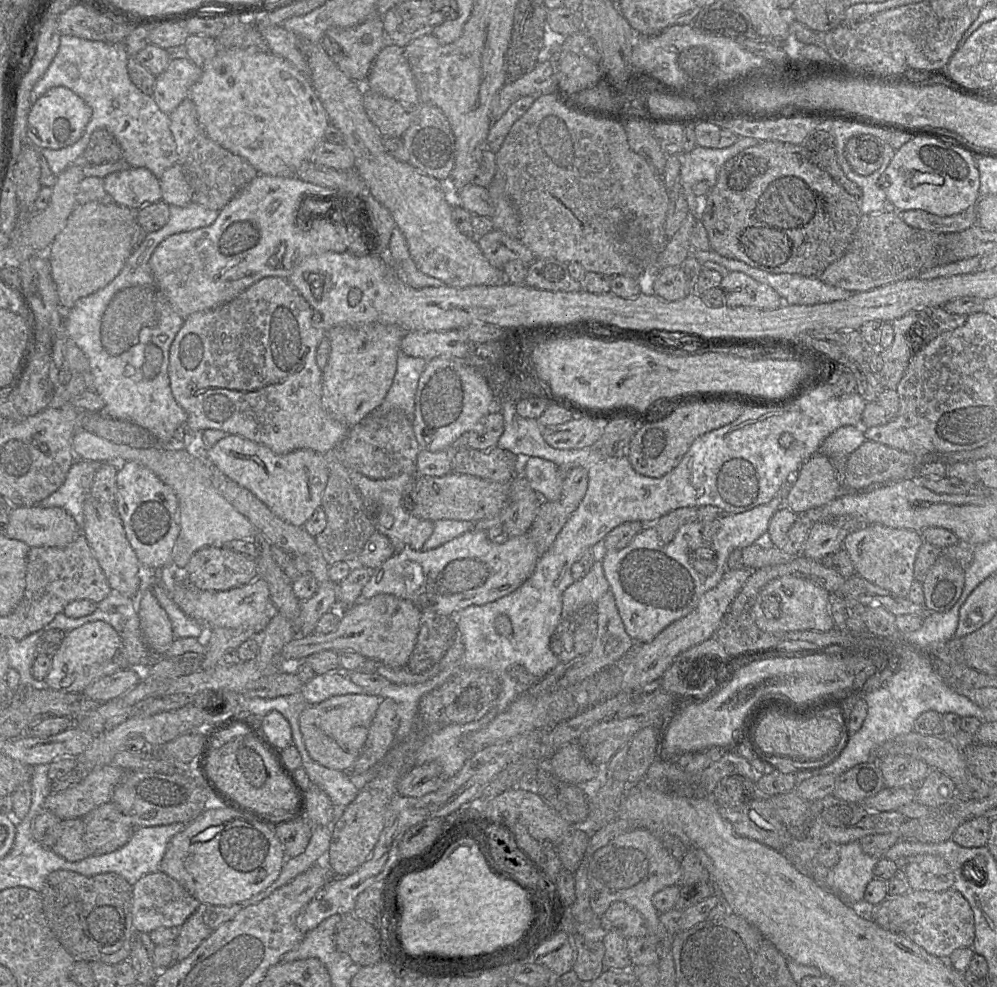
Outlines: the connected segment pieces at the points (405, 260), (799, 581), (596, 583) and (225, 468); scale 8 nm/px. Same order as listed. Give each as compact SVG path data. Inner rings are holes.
M398 226L393 228L385 252L378 256L394 269L402 282L413 288L445 286L441 280L418 270L410 256L405 236Z
M782 576L768 582L751 608L756 625L768 633L799 630L827 632L835 628L831 615L830 593L819 585L796 576Z
M602 560L594 562L591 569L579 580L573 582L563 593L562 619L556 629L564 652L573 651L573 637L570 633L570 617L578 610L595 605L610 590Z
M227 435L207 448L206 457L222 474L249 490L276 516L299 527L321 506L322 494L330 475L324 454L297 449L279 455L265 445L238 435Z

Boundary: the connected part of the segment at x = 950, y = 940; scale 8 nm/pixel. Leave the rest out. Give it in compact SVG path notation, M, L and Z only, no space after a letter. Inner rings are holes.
M910 890L903 895L888 896L875 906L867 906L864 913L882 928L901 934L942 959L959 948L971 947L975 940L975 918L967 899L957 890L943 892Z

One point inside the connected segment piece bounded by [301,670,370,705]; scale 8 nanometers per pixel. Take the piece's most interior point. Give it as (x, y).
(319, 688)

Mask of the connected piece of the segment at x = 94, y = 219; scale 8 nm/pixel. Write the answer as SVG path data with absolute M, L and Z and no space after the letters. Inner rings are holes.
M93 201L76 206L68 217L65 227L47 250L58 303L62 311L70 310L78 299L104 288L120 273L134 250L138 227L141 226L137 222L136 211L115 202Z

